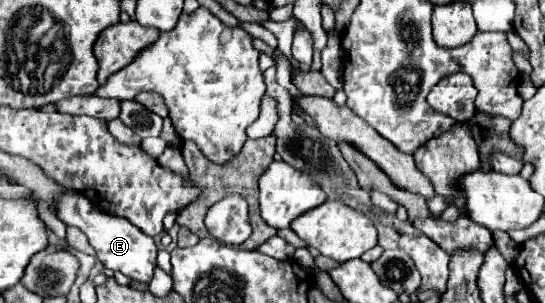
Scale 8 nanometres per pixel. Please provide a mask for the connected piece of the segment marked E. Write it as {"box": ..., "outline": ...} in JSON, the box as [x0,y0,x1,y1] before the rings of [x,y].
{"box":[58,194,156,282],"outline":[[[64,194],[58,202],[58,212],[60,212],[60,220],[68,226],[78,226],[90,240],[90,244],[94,246],[98,260],[110,268],[110,270],[118,270],[126,276],[130,276],[132,280],[140,280],[140,282],[150,282],[152,280],[152,272],[156,268],[156,244],[150,236],[144,236],[134,224],[128,224],[128,220],[120,218],[120,216],[112,216],[106,212],[100,212],[96,208],[94,202],[90,202],[86,196],[78,196],[78,194]]]}

